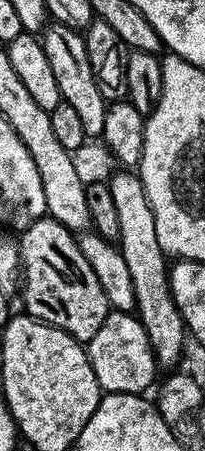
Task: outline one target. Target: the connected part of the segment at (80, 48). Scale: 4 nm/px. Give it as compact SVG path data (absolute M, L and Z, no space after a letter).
M51 21L41 31L40 41L44 48L44 56L48 56L48 64L52 64L52 72L56 75L56 85L60 87L62 101L67 102L78 113L87 139L101 139L104 132L104 112L108 103L96 84L96 76L92 76L92 64L88 64L85 37L79 31Z

